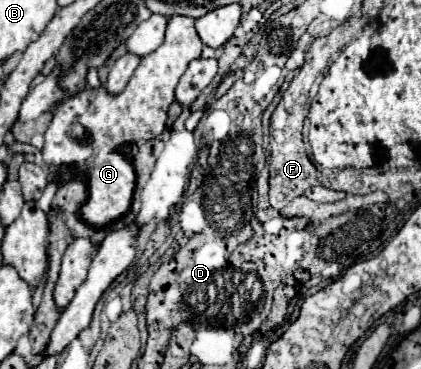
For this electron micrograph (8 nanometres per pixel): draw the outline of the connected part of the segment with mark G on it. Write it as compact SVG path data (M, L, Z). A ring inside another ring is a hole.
M172 16L168 20L166 28L166 40L150 58L142 58L138 68L134 70L128 86L124 88L122 94L110 96L106 94L104 86L100 88L86 88L78 96L68 98L64 104L56 106L54 118L50 128L44 134L44 148L42 148L42 158L46 164L74 164L78 170L82 170L88 176L88 202L80 208L80 216L86 224L94 228L106 228L118 218L122 218L130 210L132 194L136 188L136 174L134 167L121 153L116 152L118 146L126 142L136 142L136 140L150 140L162 134L164 124L166 124L166 110L174 102L174 88L180 80L180 76L186 72L188 64L196 58L200 58L202 52L202 40L198 38L198 32L194 28L194 20L186 16Z

